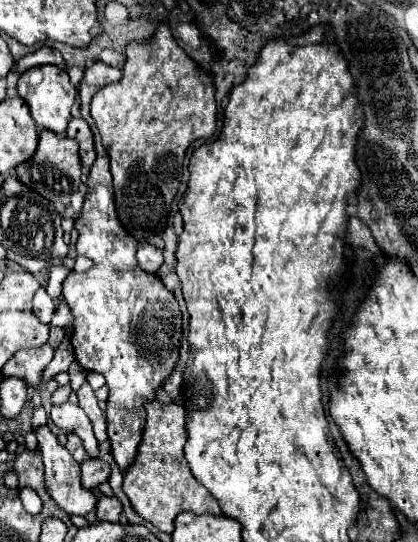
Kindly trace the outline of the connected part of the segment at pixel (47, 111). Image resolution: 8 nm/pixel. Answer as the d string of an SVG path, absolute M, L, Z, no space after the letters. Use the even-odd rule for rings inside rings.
M42 65L28 69L18 79L18 95L28 103L32 119L36 121L38 129L48 129L54 133L64 133L72 115L70 109L76 101L76 87L70 83L66 69L60 69L56 65Z

